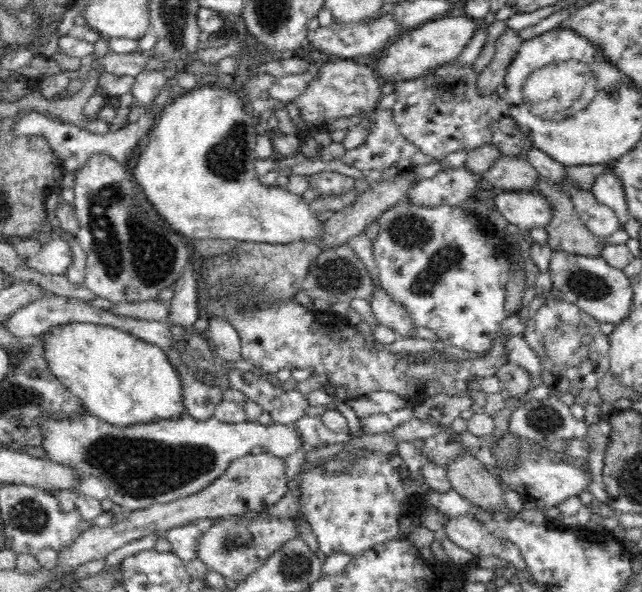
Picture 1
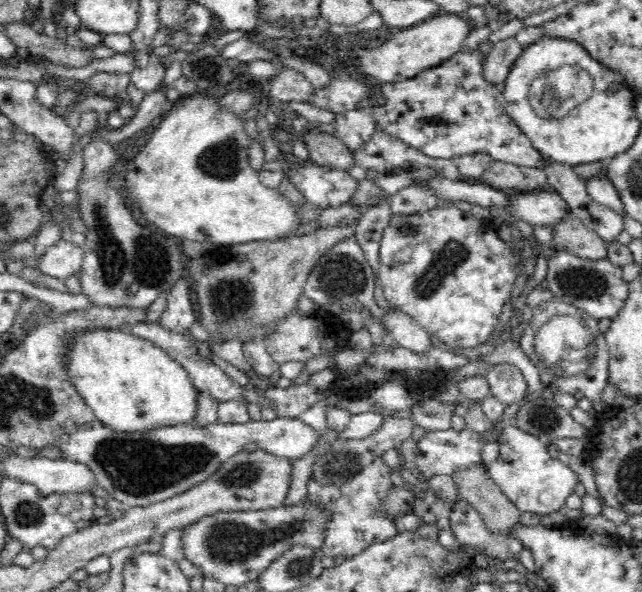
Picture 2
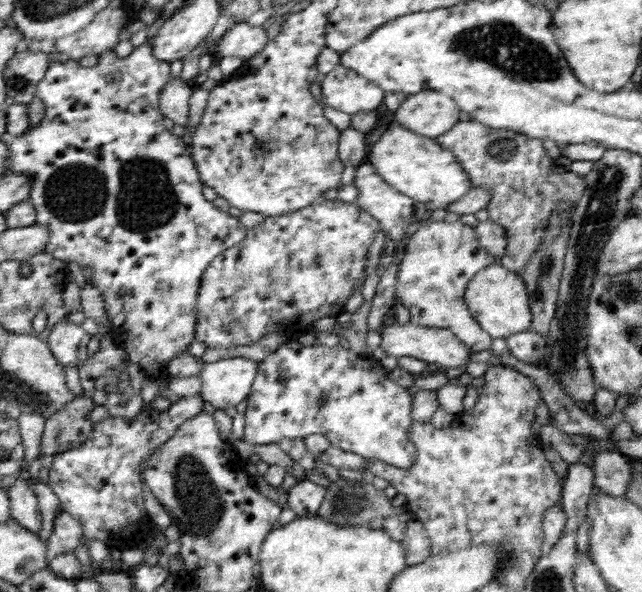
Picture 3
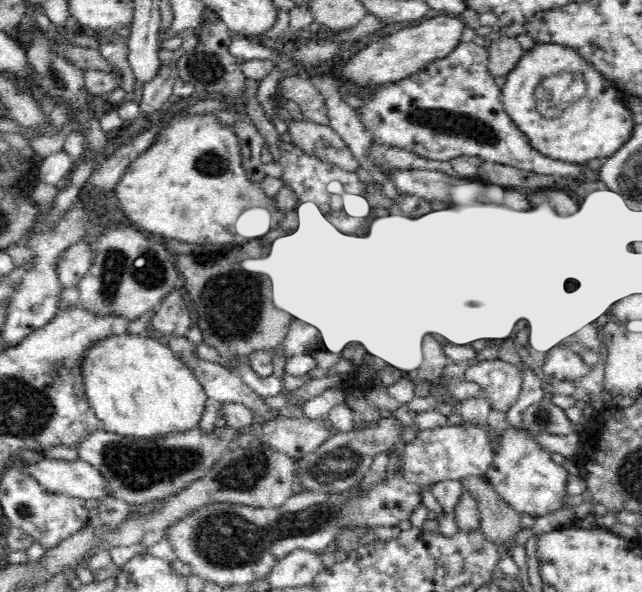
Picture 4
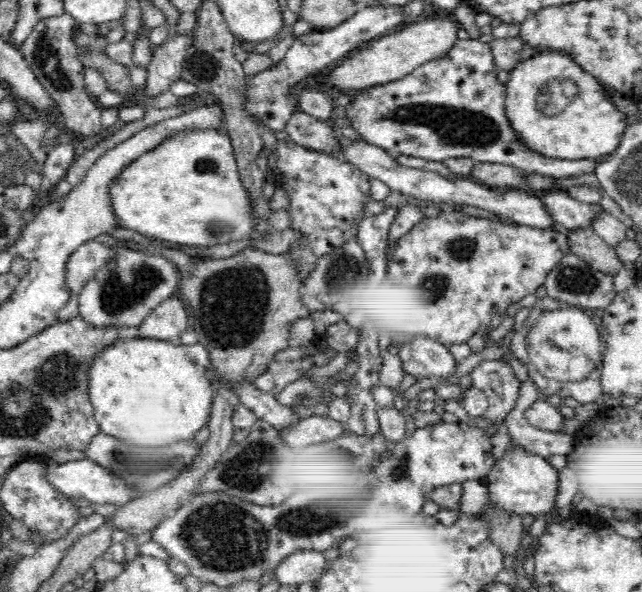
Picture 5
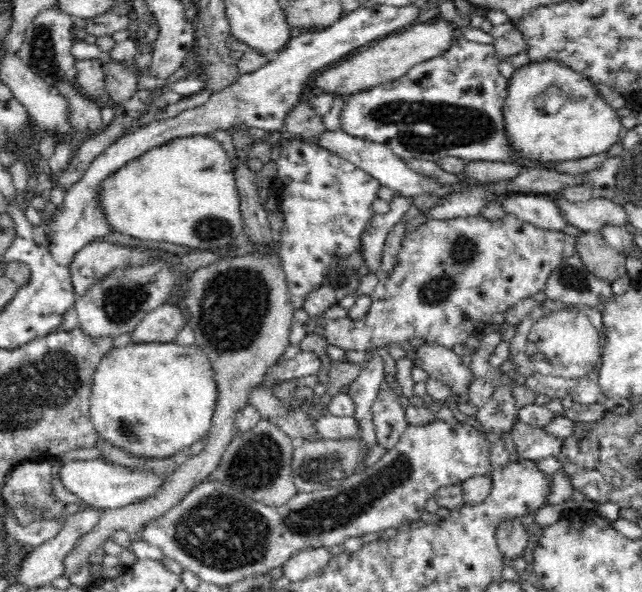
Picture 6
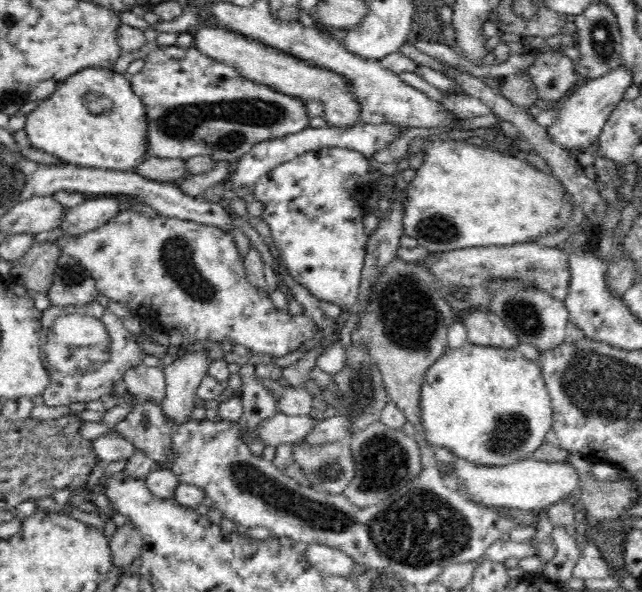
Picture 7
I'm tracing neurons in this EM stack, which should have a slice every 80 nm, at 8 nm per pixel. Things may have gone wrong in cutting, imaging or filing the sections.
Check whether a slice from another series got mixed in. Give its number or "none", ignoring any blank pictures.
3

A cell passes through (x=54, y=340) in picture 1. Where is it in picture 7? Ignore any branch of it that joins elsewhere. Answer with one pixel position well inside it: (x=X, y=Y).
(x=487, y=405)

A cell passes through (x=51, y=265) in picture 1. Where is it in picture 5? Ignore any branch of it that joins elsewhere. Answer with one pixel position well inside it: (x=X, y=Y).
(x=88, y=259)

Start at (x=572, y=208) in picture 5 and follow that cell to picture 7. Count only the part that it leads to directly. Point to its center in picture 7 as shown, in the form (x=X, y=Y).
(x=39, y=214)

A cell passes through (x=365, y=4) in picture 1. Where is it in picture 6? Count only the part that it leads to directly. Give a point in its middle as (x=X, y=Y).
(x=320, y=8)

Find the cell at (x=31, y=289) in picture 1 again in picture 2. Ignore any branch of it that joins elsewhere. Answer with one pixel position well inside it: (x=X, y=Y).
(x=2, y=310)

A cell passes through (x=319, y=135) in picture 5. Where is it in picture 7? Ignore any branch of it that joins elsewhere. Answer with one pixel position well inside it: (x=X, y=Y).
(x=282, y=73)

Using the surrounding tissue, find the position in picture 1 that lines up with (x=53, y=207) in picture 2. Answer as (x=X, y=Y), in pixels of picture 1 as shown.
(x=53, y=207)

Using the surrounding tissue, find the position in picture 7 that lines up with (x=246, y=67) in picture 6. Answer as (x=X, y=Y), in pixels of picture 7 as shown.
(x=395, y=67)

